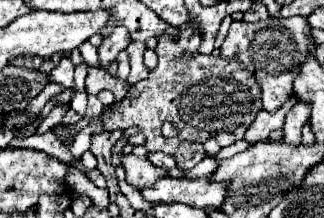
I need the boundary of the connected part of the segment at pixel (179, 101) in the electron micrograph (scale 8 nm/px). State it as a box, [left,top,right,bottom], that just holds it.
[101,28,261,154]

